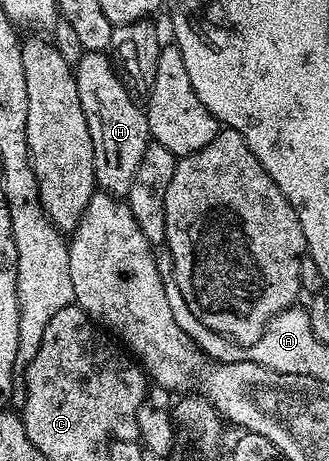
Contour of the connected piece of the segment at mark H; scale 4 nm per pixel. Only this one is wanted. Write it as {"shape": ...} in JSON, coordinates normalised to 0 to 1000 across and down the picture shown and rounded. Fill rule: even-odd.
{"shape":[[[261,113],[231,141],[225,171],[231,200],[243,200],[243,234],[255,234],[255,260],[267,260],[267,286],[280,295],[295,410],[380,432],[389,408],[401,408],[401,382],[413,382],[413,364],[426,364],[438,321],[456,317],[462,302],[441,236],[404,221],[410,215],[374,163],[322,124],[310,113]]]}

